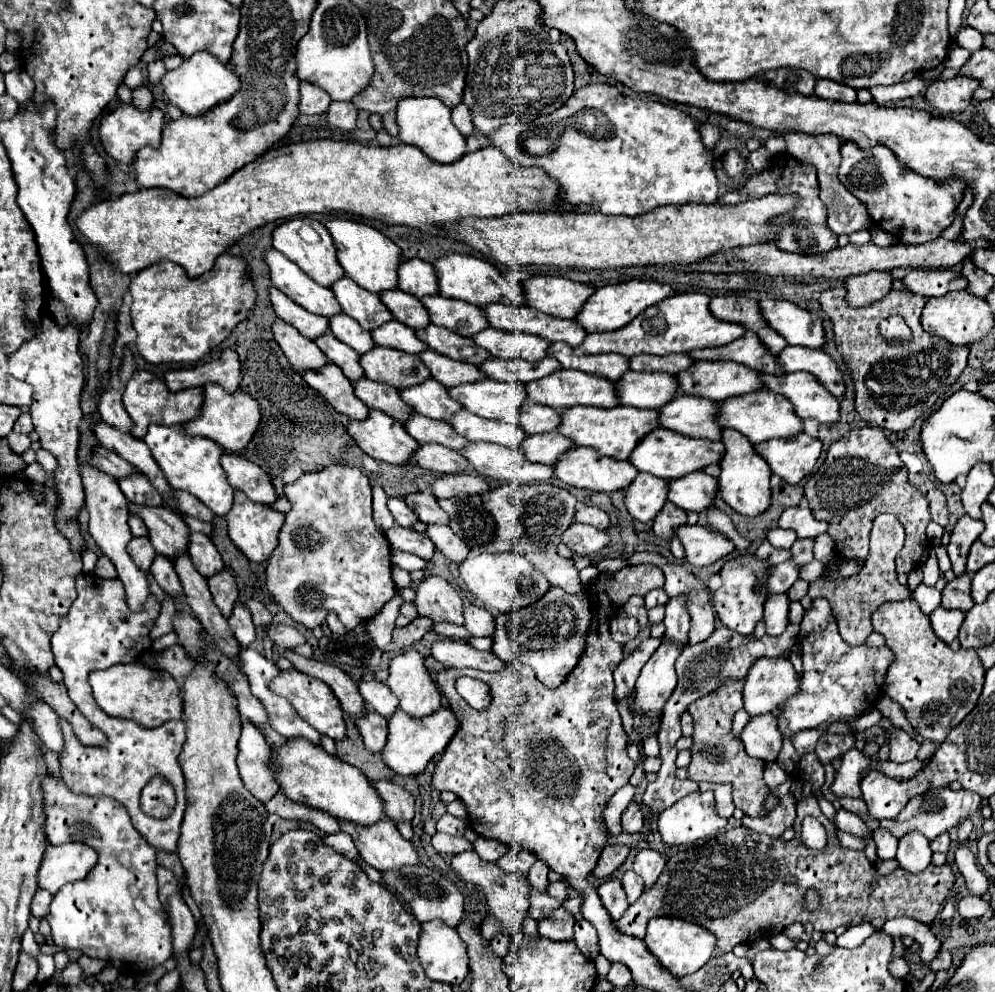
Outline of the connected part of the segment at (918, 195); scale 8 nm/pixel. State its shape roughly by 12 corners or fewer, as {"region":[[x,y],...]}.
{"region":[[840,148],[840,182],[898,242],[938,238],[966,184],[890,148]]}

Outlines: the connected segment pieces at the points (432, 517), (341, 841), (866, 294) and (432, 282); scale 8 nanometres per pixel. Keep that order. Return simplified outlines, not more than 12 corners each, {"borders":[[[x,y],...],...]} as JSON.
{"borders":[[[414,492],[408,508],[424,524],[448,524],[448,514],[430,492]],[[344,832],[324,836],[324,844],[350,860],[360,860],[358,850]],[[890,272],[846,282],[848,304],[866,306],[892,290]],[[402,262],[398,288],[418,298],[438,294],[434,266]]]}

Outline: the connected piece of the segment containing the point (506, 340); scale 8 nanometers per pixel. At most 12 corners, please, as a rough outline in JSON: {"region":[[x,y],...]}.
{"region":[[486,328],[472,336],[494,358],[542,360],[548,342]]}

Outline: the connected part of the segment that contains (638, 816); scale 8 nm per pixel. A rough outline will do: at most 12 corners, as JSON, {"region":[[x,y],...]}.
{"region":[[632,800],[622,812],[624,832],[634,834],[644,824],[640,804]]}

